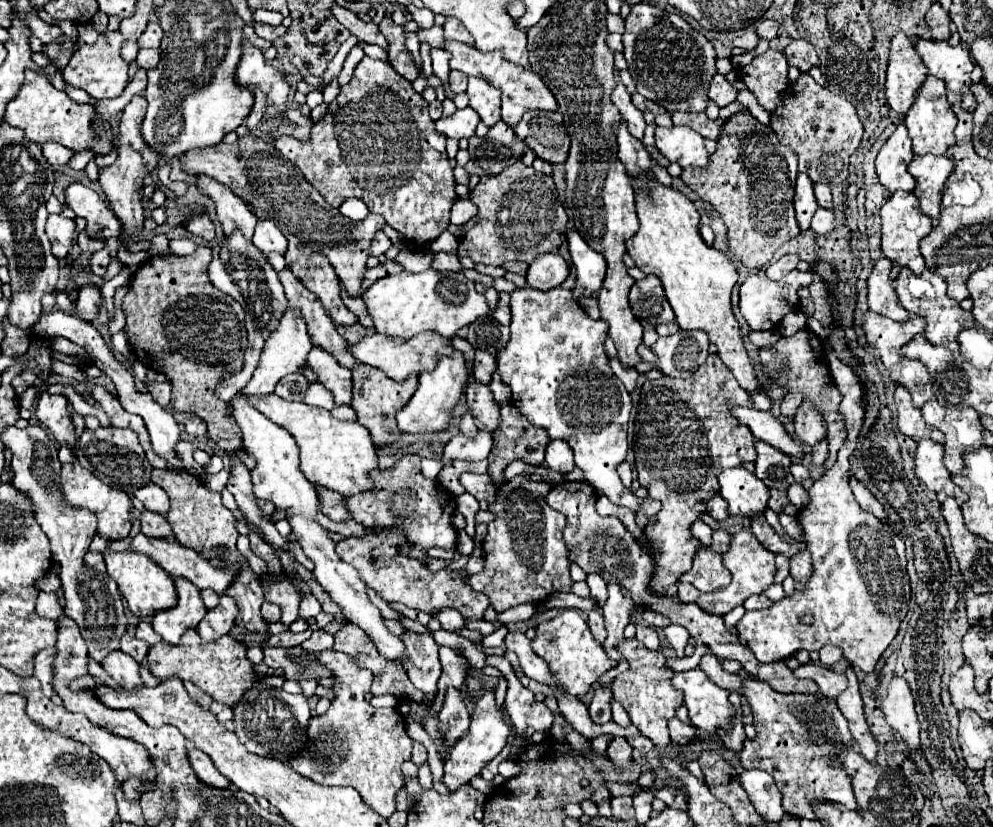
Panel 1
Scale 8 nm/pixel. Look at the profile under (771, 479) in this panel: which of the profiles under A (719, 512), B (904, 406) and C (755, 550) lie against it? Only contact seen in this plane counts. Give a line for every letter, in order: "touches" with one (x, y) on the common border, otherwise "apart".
A: apart
B: apart
C: apart

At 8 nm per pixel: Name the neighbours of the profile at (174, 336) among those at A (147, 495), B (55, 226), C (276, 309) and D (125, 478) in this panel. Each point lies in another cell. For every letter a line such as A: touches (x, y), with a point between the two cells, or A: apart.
A: apart
B: apart
C: touches (244, 325)
D: apart

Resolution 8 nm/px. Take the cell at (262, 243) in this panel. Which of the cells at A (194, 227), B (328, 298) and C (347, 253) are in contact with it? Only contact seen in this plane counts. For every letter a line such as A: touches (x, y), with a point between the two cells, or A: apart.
A: apart
B: touches (287, 241)
C: touches (272, 219)

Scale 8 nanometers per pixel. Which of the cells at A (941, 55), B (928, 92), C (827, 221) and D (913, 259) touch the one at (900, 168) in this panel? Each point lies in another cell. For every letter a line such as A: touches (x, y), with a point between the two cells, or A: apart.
A: apart
B: touches (909, 137)
C: apart
D: touches (902, 190)

